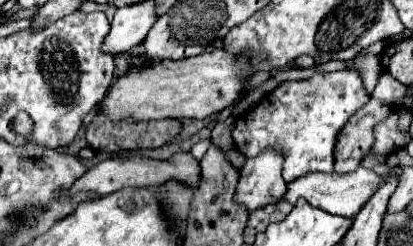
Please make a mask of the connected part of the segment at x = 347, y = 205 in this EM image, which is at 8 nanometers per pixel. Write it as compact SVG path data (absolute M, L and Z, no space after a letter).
M358 167L356 171L350 173L308 173L292 183L288 183L288 191L280 201L288 201L288 203L296 203L298 197L304 197L310 205L324 209L332 215L344 215L344 217L356 217L358 209L376 193L378 185L380 185L380 175L376 175L370 169Z

